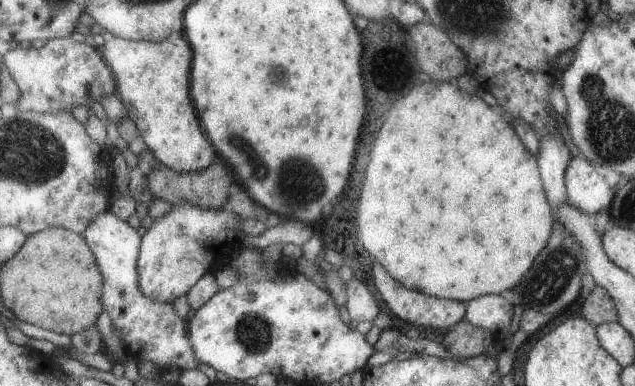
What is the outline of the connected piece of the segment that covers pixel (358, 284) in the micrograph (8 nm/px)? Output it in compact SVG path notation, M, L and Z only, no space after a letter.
M354 276L345 282L348 313L355 322L373 321L379 314L379 304L369 288Z

